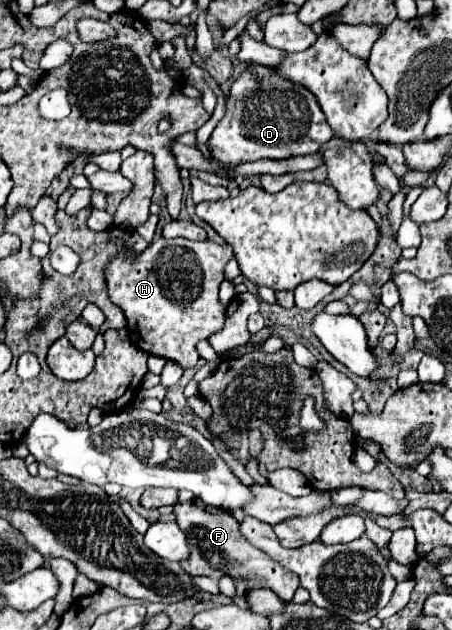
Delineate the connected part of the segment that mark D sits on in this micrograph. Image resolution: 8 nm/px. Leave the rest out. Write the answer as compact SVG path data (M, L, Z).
M247 67L245 73L231 85L231 93L227 97L227 113L215 127L209 137L209 149L215 159L223 165L237 165L241 161L257 161L257 159L287 159L297 155L313 155L313 153L297 153L297 151L319 151L323 143L333 137L331 127L325 121L325 115L317 103L317 99L301 85L295 85L287 79L277 77L267 67Z

